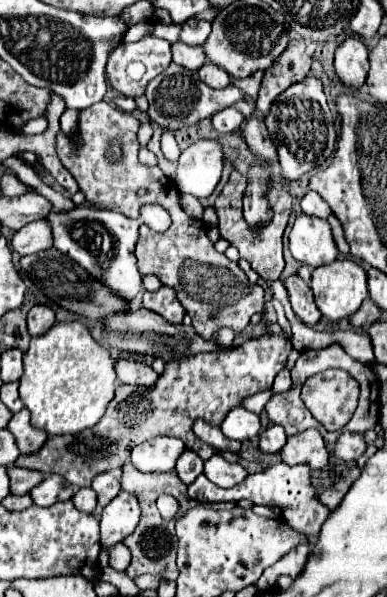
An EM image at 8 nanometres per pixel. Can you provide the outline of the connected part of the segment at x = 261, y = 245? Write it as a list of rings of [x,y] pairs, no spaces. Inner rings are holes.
[[[233,170],[231,176],[229,176],[229,182],[225,184],[225,188],[221,190],[221,194],[217,196],[217,202],[215,202],[215,208],[217,208],[217,216],[219,216],[219,232],[225,240],[229,240],[241,254],[241,258],[245,258],[251,268],[255,272],[259,272],[261,278],[265,280],[279,280],[281,278],[281,270],[285,266],[283,262],[283,232],[287,228],[287,222],[289,222],[289,216],[291,216],[291,194],[285,192],[285,190],[277,190],[277,188],[267,188],[267,202],[273,210],[273,218],[263,224],[259,230],[251,228],[245,218],[243,218],[243,212],[241,212],[241,198],[245,194],[245,188],[247,188],[247,178]]]

